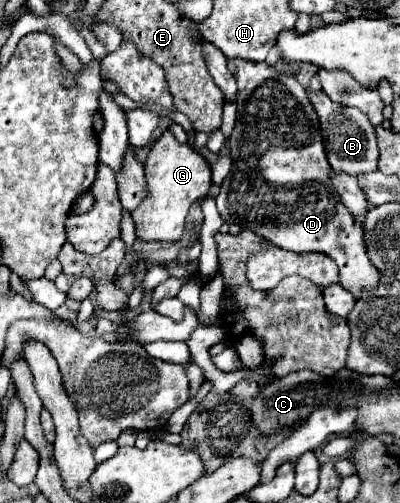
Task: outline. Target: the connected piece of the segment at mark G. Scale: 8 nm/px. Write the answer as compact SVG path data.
M165 130L165 134L161 134L161 138L153 144L149 162L145 162L145 178L149 182L149 194L145 202L131 212L137 226L137 236L141 240L177 242L183 234L189 206L195 200L205 198L209 192L211 166L197 150L193 150L189 144L177 142L177 138Z

